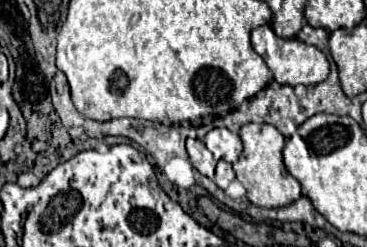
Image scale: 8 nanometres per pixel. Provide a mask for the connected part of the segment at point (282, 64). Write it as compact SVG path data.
M271 26L255 28L251 32L251 44L253 44L255 52L265 60L265 64L269 66L269 70L273 72L273 76L275 76L275 80L279 84L313 86L313 84L323 82L327 78L327 74L329 74L329 62L327 62L327 58L325 58L325 54L321 50L317 50L315 46L309 46L309 44L303 44L297 38L291 38L291 40L279 38L271 30Z

